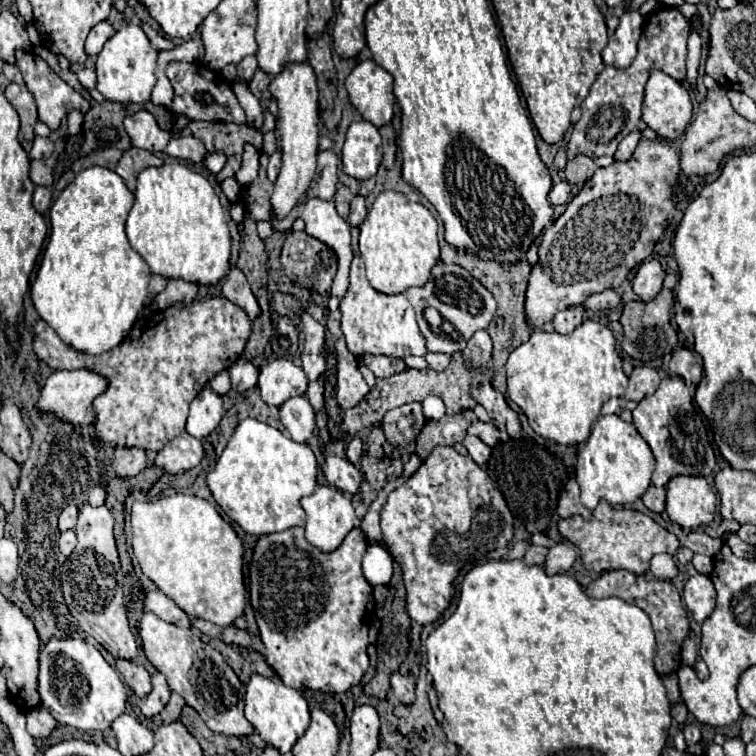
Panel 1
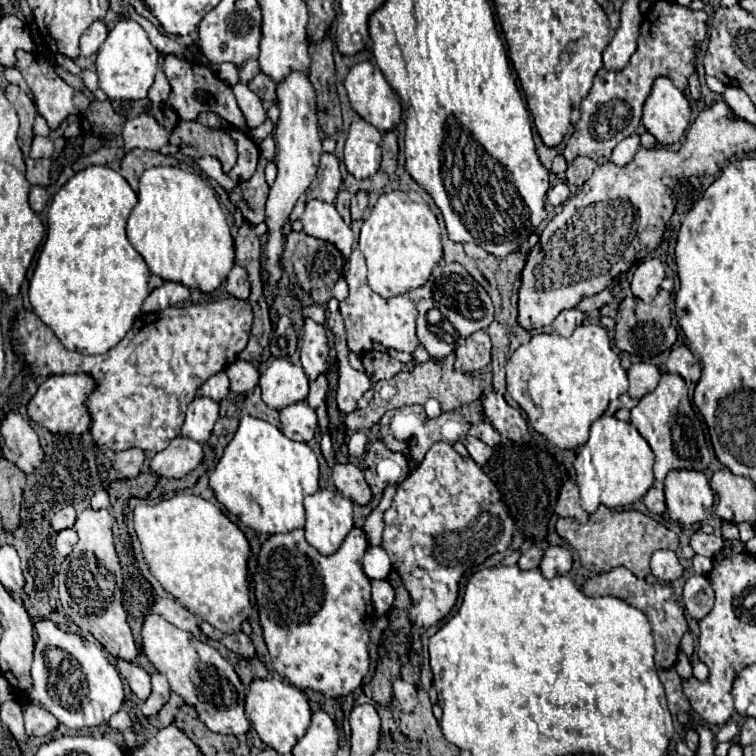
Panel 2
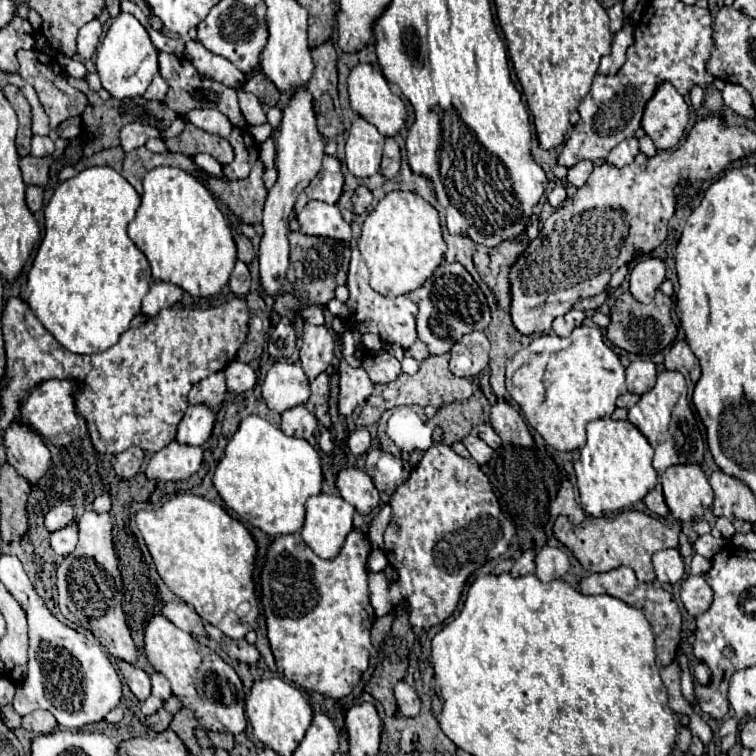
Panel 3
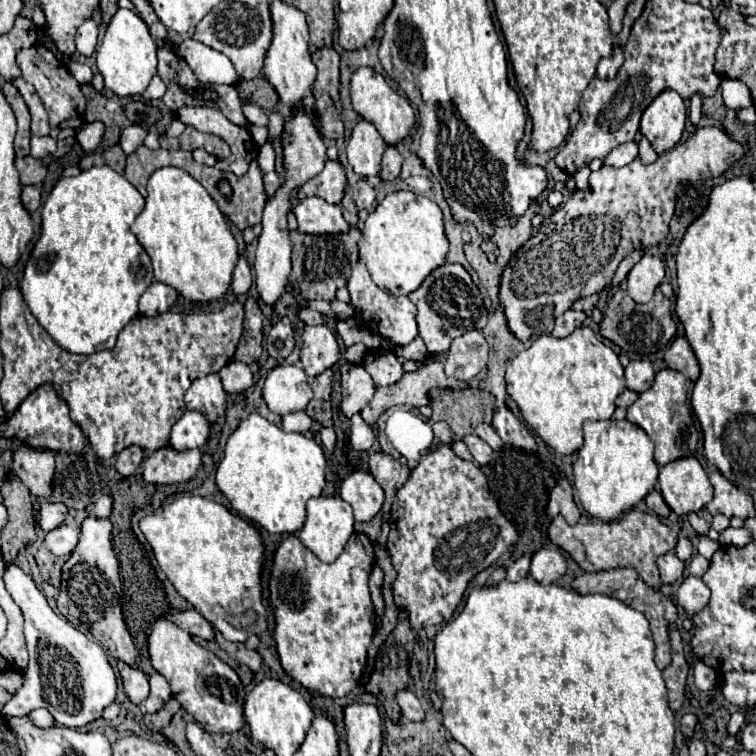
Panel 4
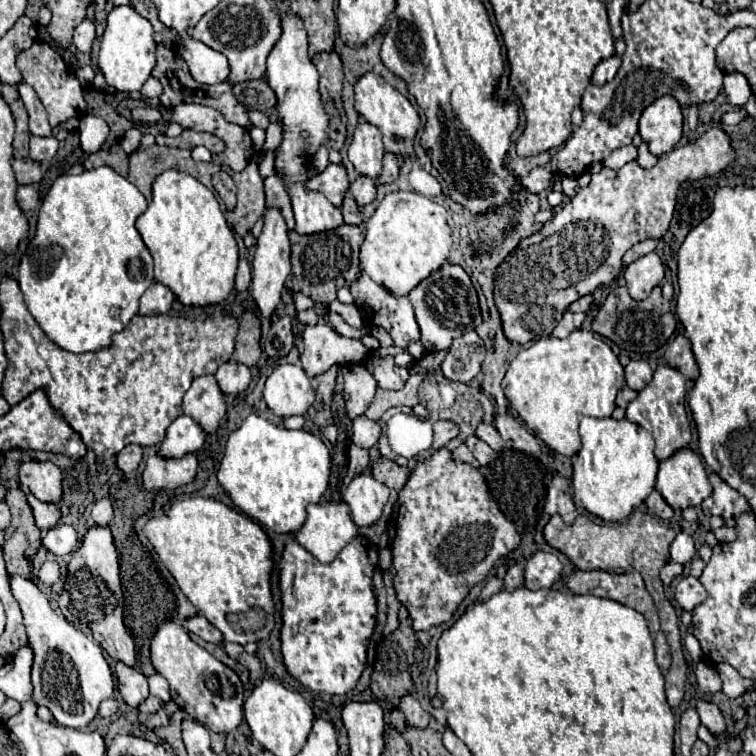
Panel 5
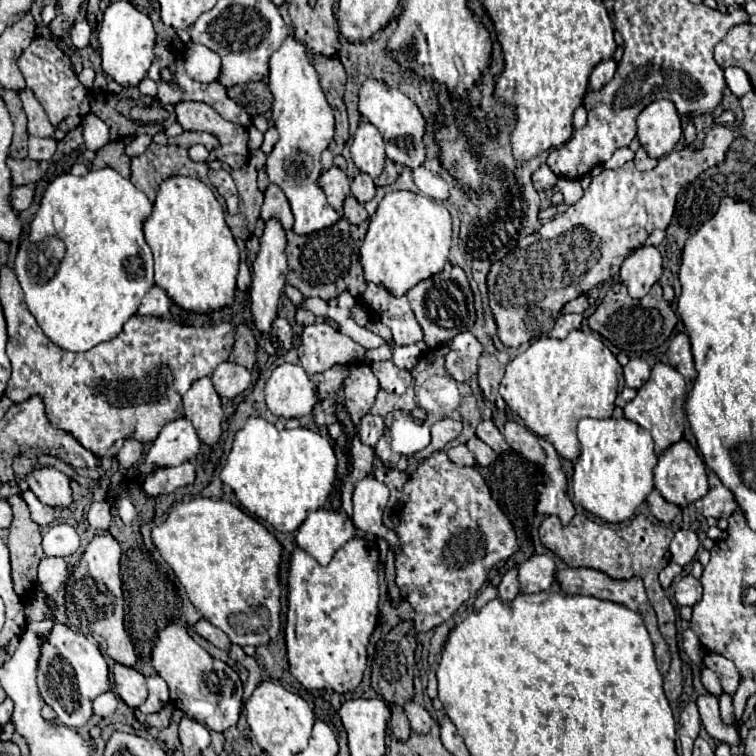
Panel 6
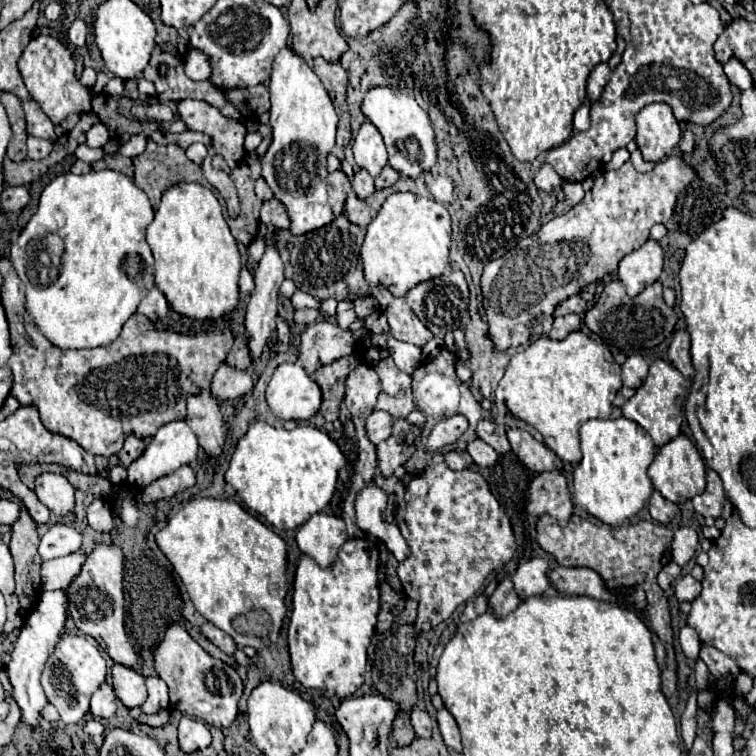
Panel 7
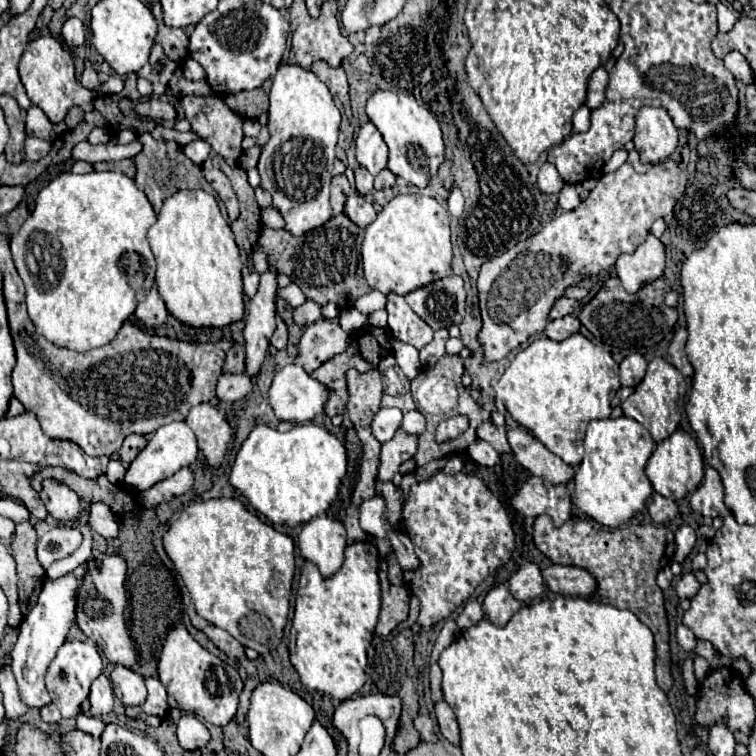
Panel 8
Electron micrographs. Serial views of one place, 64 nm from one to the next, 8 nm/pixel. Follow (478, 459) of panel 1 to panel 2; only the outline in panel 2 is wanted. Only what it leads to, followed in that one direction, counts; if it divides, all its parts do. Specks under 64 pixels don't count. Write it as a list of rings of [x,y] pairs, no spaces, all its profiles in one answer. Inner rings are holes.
[[[466,436],[462,442],[464,442],[464,446],[468,448],[468,452],[470,452],[470,456],[474,458],[474,462],[480,464],[480,466],[486,464],[488,458],[492,456],[492,448],[490,448],[488,444],[484,444],[482,440],[474,438],[474,436]]]

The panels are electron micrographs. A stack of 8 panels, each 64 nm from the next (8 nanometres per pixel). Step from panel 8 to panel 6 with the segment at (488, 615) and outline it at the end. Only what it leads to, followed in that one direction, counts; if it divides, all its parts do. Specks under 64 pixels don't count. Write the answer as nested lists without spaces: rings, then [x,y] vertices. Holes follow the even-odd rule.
[[[516,568],[508,570],[498,586],[498,600],[514,600],[518,596],[518,580],[516,580]]]

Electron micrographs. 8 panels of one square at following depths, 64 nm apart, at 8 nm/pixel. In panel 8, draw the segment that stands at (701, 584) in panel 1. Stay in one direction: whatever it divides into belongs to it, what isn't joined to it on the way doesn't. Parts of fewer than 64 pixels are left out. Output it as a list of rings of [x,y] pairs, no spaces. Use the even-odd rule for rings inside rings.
[[[692,572],[680,576],[678,586],[676,586],[676,594],[678,594],[680,598],[694,598],[698,590],[700,590],[700,582],[696,580],[696,576],[694,576]]]

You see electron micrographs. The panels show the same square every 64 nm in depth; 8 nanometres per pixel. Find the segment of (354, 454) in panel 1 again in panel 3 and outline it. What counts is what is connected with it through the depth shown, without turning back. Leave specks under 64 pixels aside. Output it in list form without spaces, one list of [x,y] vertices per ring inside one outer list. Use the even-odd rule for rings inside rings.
[[[358,428],[348,436],[348,446],[352,450],[352,454],[364,454],[370,448],[370,432],[366,428]]]

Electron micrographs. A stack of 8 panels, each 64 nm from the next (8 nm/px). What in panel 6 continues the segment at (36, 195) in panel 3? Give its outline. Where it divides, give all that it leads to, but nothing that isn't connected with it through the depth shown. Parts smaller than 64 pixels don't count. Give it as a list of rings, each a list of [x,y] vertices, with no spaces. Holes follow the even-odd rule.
[[[26,184],[26,186],[14,186],[10,192],[10,206],[16,212],[26,210],[34,200],[34,186]]]

